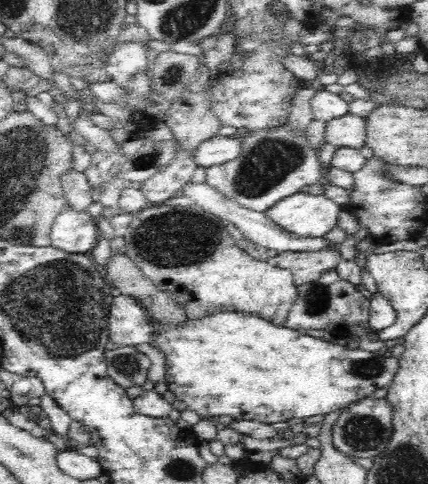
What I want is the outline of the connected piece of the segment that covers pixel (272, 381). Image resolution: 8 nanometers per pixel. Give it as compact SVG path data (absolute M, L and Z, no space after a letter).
M120 294L118 297L114 297L112 300L110 311L108 312L108 339L111 343L119 346L135 346L136 344L151 344L155 348L158 348L166 356L167 364L165 365L165 379L168 384L168 390L172 391L176 395L176 399L184 401L189 410L193 410L202 417L215 417L229 416L233 420L254 420L264 422L267 424L273 424L278 422L287 422L292 418L306 419L309 417L315 417L316 415L329 415L329 413L335 413L335 411L349 409L351 405L360 402L362 399L369 398L373 395L377 389L383 389L387 387L398 374L399 361L395 357L389 354L381 355L381 353L373 353L373 351L363 351L363 349L349 349L345 345L339 345L339 343L331 343L331 341L324 341L323 339L316 339L309 335L299 331L293 330L287 327L274 327L271 323L263 322L256 318L255 315L215 315L214 318L205 319L201 323L189 323L183 325L183 327L165 327L163 333L159 337L152 335L152 328L148 323L147 313L137 304L135 299Z

